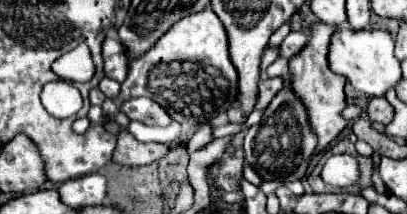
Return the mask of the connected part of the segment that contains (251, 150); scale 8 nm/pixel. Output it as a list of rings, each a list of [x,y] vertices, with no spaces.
[[[280,56],[274,64],[270,64],[266,68],[266,74],[268,76],[282,76],[284,88],[274,96],[274,100],[266,108],[262,122],[248,128],[246,138],[244,138],[244,146],[242,146],[244,154],[246,154],[246,162],[264,180],[300,180],[306,176],[310,156],[316,148],[316,136],[308,126],[308,118],[306,118],[306,110],[304,110],[302,102],[288,88],[288,82],[290,82],[288,60]]]

